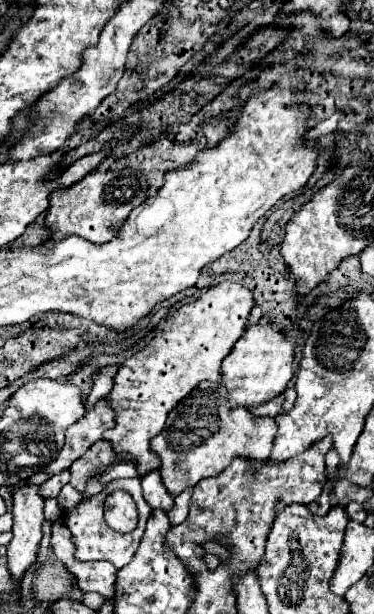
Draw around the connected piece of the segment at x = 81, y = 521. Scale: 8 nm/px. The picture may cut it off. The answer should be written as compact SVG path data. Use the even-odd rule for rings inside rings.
M127 478L127 480L115 480L109 484L107 490L103 490L101 494L97 494L95 498L89 498L85 502L81 502L79 508L75 508L73 512L65 514L65 524L69 526L71 530L71 536L73 536L73 542L77 546L77 552L75 552L75 558L77 560L107 560L111 562L117 570L127 566L139 546L139 540L143 536L143 530L145 530L145 524L147 524L147 518L151 516L151 508L147 506L147 502L143 502L143 492L141 492L141 486L139 486L139 478ZM111 490L125 490L133 496L137 508L139 508L139 526L133 530L133 532L127 532L127 534L121 534L121 532L115 532L107 526L105 518L103 518L103 504L105 504L105 498L109 496Z

